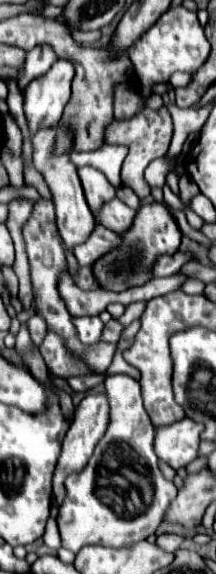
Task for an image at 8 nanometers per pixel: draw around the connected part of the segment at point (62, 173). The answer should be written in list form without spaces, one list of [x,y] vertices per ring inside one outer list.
[[[55,127],[44,128],[43,134],[35,134],[35,142],[31,142],[33,144],[33,162],[35,162],[35,168],[43,174],[43,178],[45,178],[49,190],[51,190],[51,200],[55,204],[59,234],[65,240],[65,244],[69,248],[73,248],[75,244],[81,244],[89,238],[89,234],[95,228],[95,218],[93,218],[93,212],[89,208],[87,200],[85,200],[81,182],[79,182],[79,176],[77,176],[77,168],[75,168],[75,164],[71,162],[69,156],[47,158],[47,155],[50,155],[50,149],[55,146],[55,134]]]

